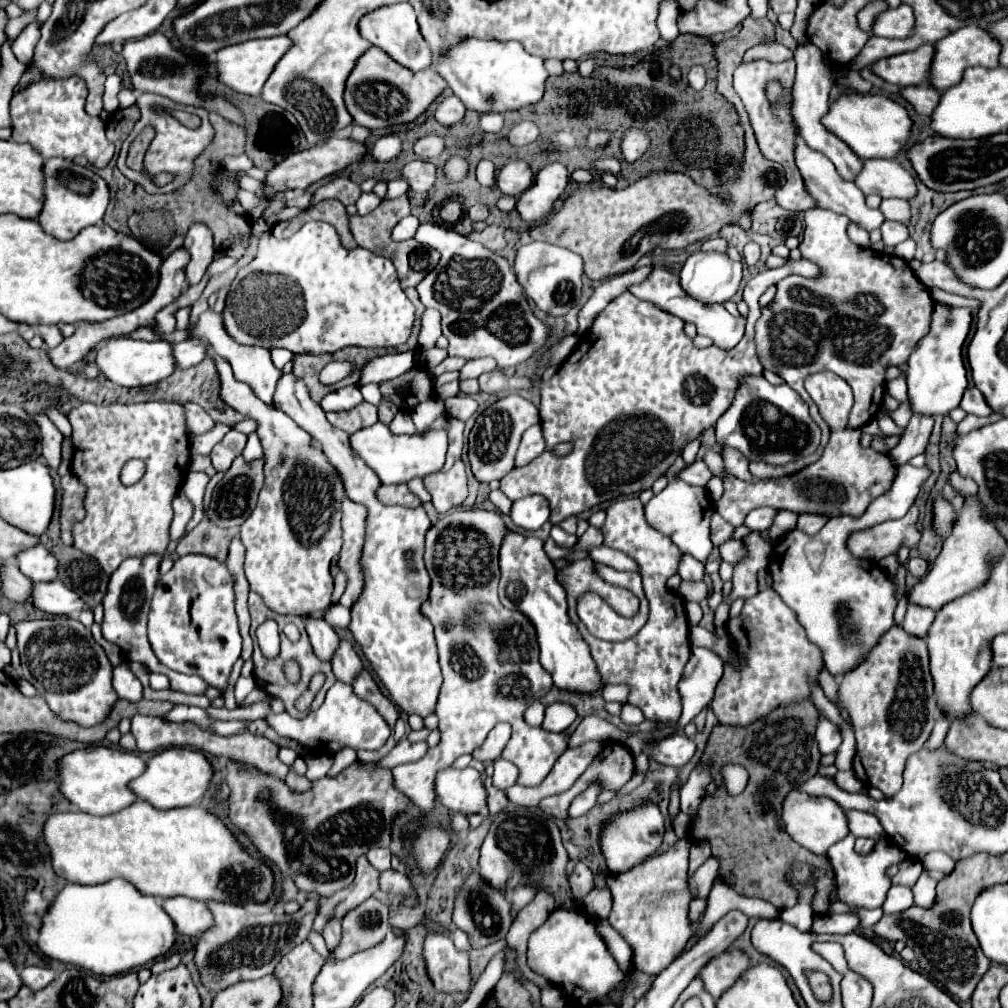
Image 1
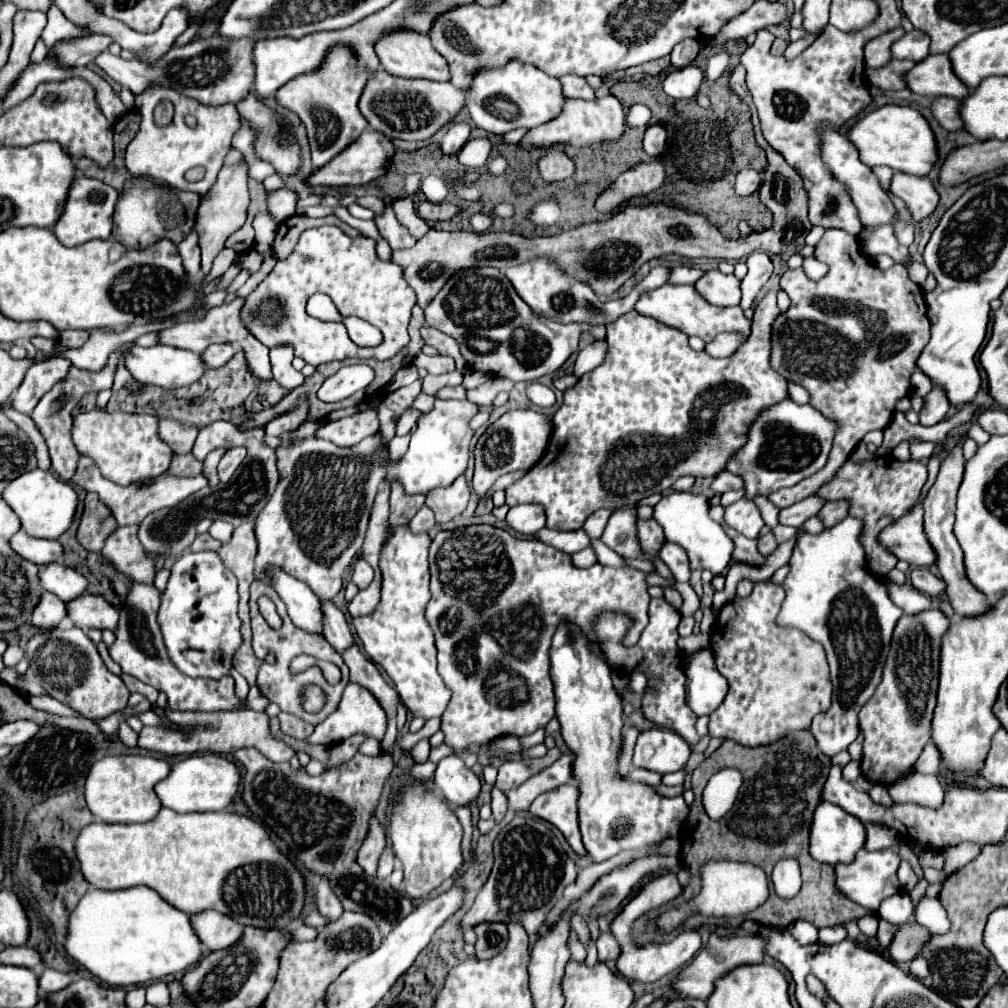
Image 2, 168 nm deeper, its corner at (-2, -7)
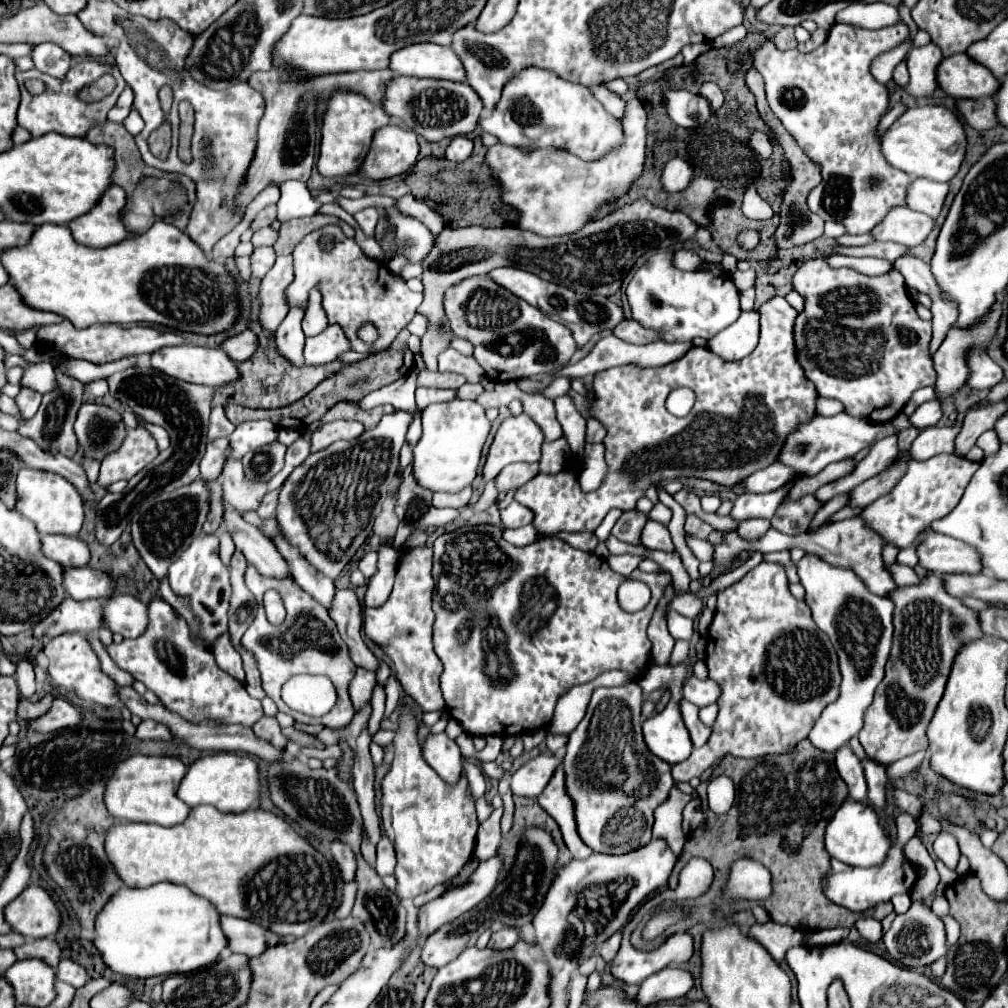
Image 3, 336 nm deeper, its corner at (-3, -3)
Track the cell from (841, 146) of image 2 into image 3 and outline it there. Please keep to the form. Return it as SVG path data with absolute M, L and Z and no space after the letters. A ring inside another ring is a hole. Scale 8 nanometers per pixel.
M893 207L885 219L871 231L875 241L895 241L905 247L915 247L925 241L933 229L933 219L909 207Z

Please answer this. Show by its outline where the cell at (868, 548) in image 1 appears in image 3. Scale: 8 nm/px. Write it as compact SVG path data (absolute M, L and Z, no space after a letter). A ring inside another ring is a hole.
M927 527L915 543L919 565L931 573L979 573L979 553L967 543Z

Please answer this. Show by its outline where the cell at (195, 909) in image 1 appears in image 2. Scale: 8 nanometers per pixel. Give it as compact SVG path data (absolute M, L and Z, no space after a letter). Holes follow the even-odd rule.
M202 911L192 917L192 925L200 937L200 941L212 949L226 949L242 937L244 927L234 923L234 919L218 913L218 911Z

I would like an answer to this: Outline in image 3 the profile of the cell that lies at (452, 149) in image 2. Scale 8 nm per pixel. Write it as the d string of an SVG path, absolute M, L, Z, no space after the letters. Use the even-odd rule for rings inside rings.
M457 135L451 139L447 151L445 151L445 157L449 161L465 161L473 151L473 141L465 135Z

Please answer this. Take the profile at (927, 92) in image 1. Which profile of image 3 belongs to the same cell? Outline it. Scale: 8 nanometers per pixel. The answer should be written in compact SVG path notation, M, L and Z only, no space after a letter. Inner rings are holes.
M979 97L979 99L957 99L955 101L959 115L963 117L965 125L983 131L993 129L995 125L995 101L993 97Z

